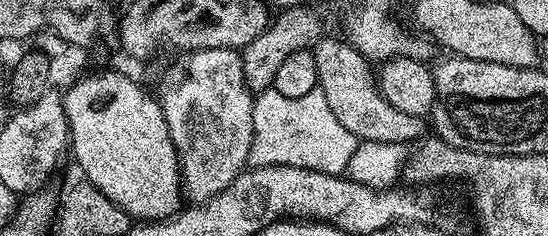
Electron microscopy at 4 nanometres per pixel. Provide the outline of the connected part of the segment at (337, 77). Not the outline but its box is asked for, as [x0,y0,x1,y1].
[311,37,426,145]

